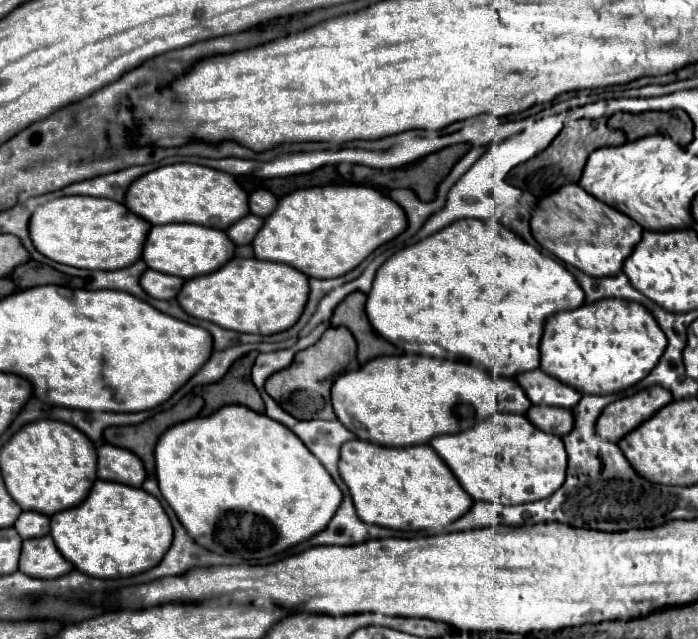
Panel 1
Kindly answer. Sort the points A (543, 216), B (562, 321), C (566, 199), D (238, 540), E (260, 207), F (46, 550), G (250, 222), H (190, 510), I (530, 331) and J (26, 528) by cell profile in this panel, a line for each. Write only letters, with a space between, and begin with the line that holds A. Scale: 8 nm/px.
A C
B
D H
E
F
G
I
J

